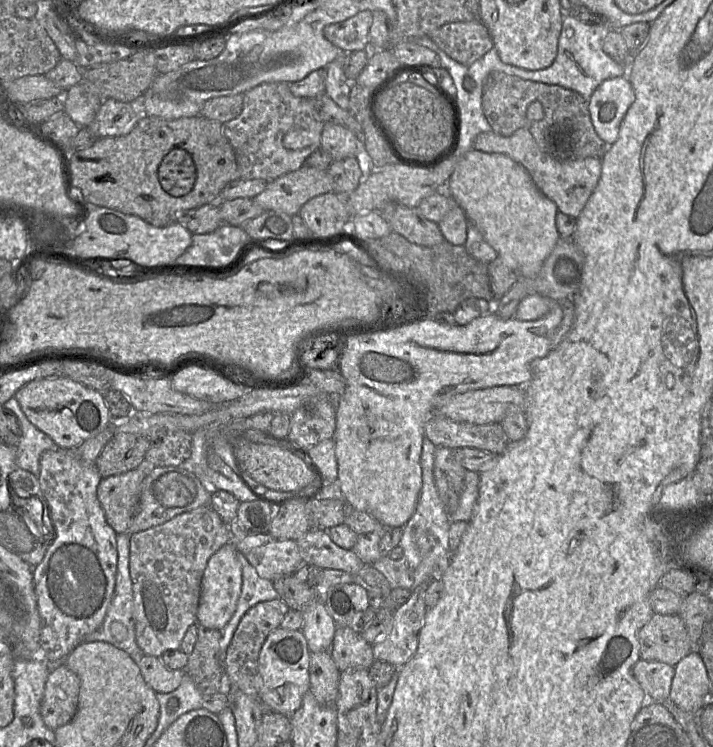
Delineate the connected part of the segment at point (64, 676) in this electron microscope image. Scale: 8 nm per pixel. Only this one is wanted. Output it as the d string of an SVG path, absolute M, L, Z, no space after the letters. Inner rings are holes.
M66 664L50 671L41 702L44 724L55 731L71 722L78 710L80 679Z

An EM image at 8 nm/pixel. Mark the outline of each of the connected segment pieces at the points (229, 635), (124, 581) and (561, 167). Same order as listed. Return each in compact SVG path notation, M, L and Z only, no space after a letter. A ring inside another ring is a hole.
M238 551L237 558L242 570L241 592L233 614L222 630L219 650L219 661L221 664L223 664L226 650L231 643L242 616L257 603L278 598L278 593L274 588L272 580L260 577L255 568Z
M117 534L117 572L113 599L107 609L102 625L91 634L87 635L84 642L107 642L125 651L136 663L144 656L136 642L135 621L133 616L133 588L129 570L129 535Z
M519 129L510 136L502 136L494 131L480 133L473 142L472 149L499 153L510 157L520 164L530 175L532 181L548 199L555 203L559 212L574 219L580 215L601 175L601 159L587 157L575 160L560 160L544 153L526 129Z

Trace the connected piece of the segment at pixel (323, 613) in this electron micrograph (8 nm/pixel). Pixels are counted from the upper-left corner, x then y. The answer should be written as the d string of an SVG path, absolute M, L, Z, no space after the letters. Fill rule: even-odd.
M324 601L312 602L302 611L302 617L301 631L311 653L329 651L337 625L328 614Z

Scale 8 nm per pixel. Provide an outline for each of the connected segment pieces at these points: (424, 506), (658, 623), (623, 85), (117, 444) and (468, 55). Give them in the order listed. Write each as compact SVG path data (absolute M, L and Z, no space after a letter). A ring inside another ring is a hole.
M425 436L423 440L420 464L422 468L422 487L415 512L402 528L399 546L403 549L400 560L392 560L388 555L381 556L372 566L380 571L391 589L405 588L411 592L428 578L441 580L443 572L449 565L452 553L449 549L449 514L439 497L434 482L434 458L436 446Z
M653 613L651 619L639 630L640 659L660 661L675 666L692 651L688 632L682 618L677 614Z
M625 76L605 80L588 99L591 122L606 145L616 142L621 122L634 99L633 87Z
M117 432L98 455L95 465L106 478L138 468L145 460L150 440L142 435Z
M480 19L444 24L430 38L448 56L463 65L472 64L494 47L490 33Z

